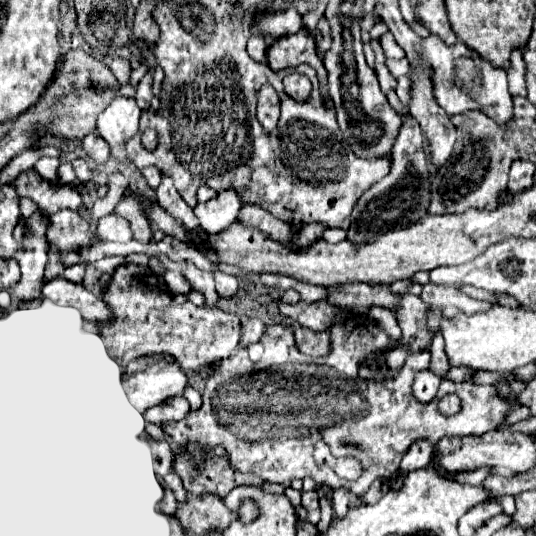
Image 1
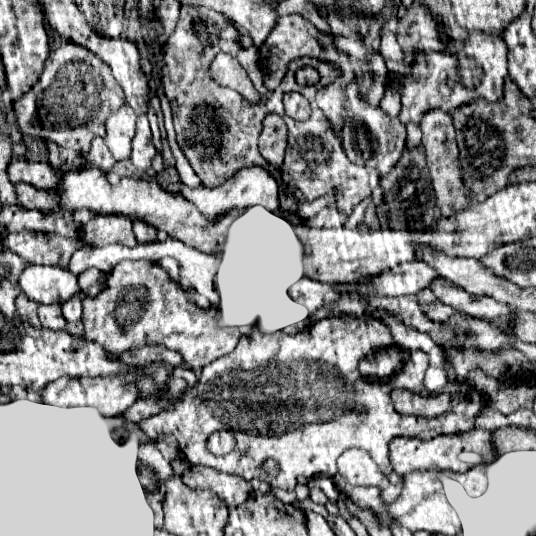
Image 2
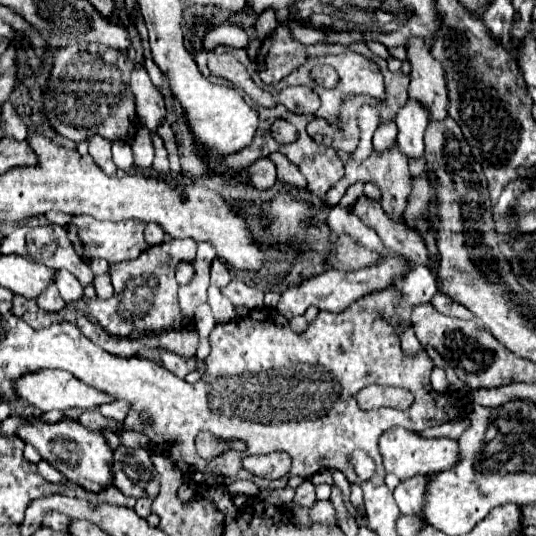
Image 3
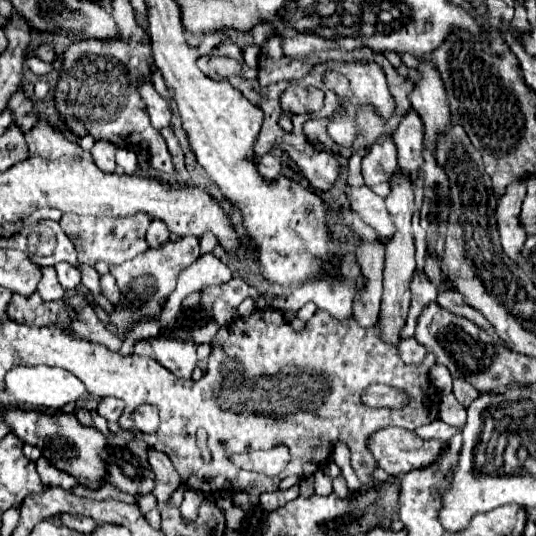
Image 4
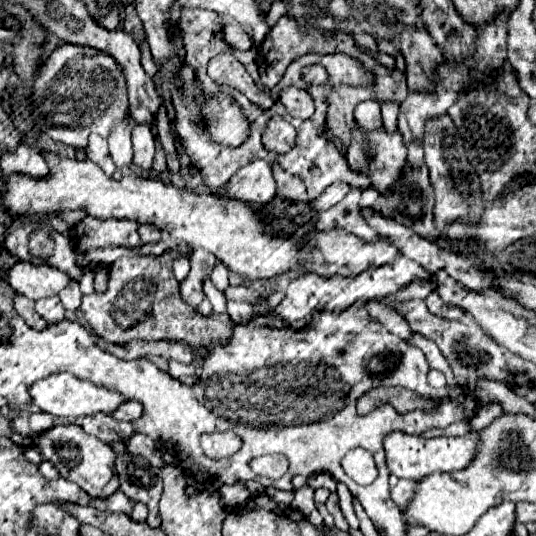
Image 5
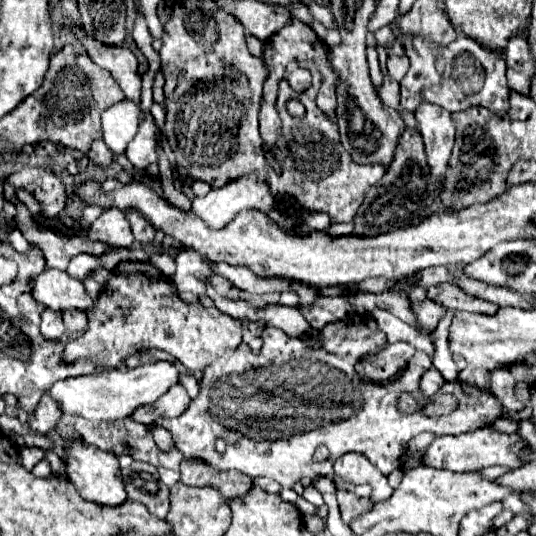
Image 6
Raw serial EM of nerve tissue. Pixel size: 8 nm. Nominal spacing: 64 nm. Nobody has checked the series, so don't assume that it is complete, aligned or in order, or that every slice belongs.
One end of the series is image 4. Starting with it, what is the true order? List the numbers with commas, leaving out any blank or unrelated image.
4, 3, 5, 2, 6, 1

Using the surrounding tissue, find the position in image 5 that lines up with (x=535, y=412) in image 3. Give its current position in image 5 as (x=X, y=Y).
(x=535, y=412)

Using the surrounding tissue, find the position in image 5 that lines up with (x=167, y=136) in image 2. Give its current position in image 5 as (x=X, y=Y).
(x=167, y=136)

